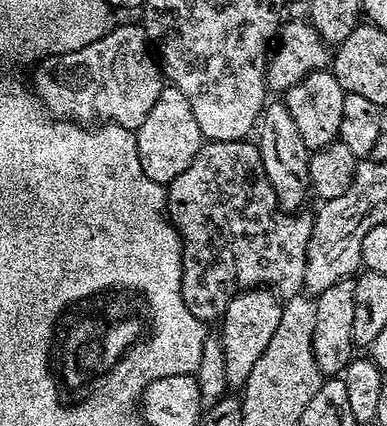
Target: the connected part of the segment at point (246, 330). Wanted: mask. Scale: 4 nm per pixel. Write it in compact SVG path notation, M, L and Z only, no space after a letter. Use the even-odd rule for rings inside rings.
M253 289L241 291L233 299L227 300L224 311L224 333L222 340L226 359L226 381L229 388L243 388L244 383L254 370L258 357L270 345L278 321L282 321L282 299L271 289ZM236 387L236 388L235 388Z

